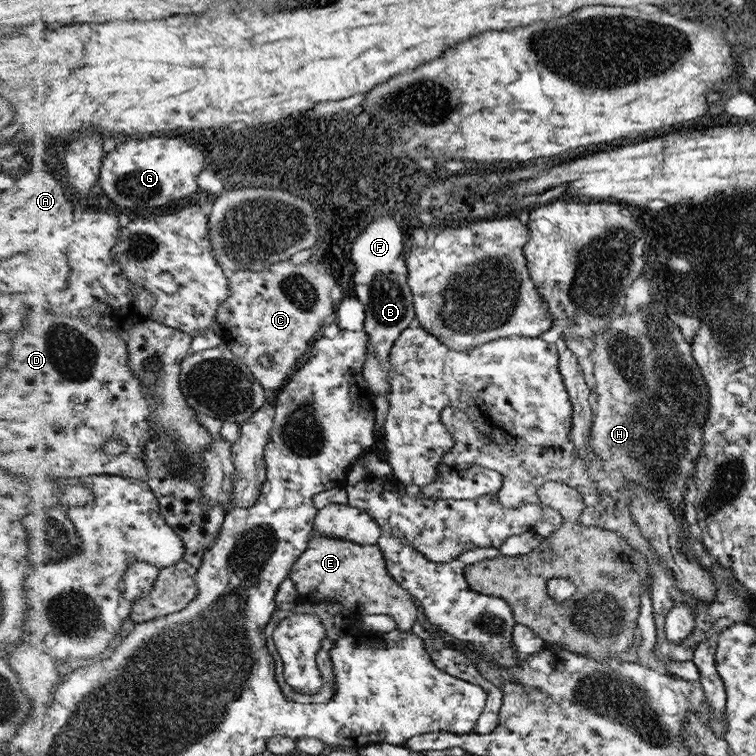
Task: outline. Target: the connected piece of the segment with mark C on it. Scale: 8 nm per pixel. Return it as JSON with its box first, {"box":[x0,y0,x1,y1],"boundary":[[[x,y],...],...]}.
{"box":[216,259,334,393],"boundary":[[[288,259],[286,261],[282,261],[266,270],[256,271],[256,270],[240,270],[236,273],[230,275],[230,288],[231,293],[229,296],[229,300],[225,302],[224,305],[218,309],[218,316],[220,326],[216,332],[225,340],[225,343],[231,347],[231,349],[240,357],[246,361],[246,364],[253,370],[255,377],[262,382],[264,386],[266,386],[266,390],[270,393],[273,390],[281,390],[281,388],[286,384],[288,378],[292,376],[292,374],[296,373],[300,368],[298,364],[304,360],[304,356],[306,356],[306,352],[310,350],[310,344],[308,342],[312,342],[316,336],[318,336],[318,330],[320,330],[320,326],[324,326],[324,324],[320,324],[320,322],[324,322],[322,318],[318,318],[318,316],[322,316],[326,310],[330,310],[332,312],[332,300],[328,298],[330,296],[330,290],[334,288],[334,278],[330,278],[326,272],[322,274],[322,276],[318,276],[314,282],[312,282],[312,296],[310,296],[310,282],[298,282],[296,280],[296,268],[292,266],[292,264],[288,264]]]}

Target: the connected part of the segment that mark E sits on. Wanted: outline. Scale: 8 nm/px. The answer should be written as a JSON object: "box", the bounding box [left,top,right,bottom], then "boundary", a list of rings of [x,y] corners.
{"box":[289,532,418,631],"boundary":[[[311,532],[309,549],[294,561],[289,577],[301,601],[319,600],[341,602],[358,616],[387,614],[393,627],[410,631],[416,622],[418,603],[393,575],[388,571],[382,548],[377,545],[360,546],[354,542],[344,542],[336,538],[326,538]]]}

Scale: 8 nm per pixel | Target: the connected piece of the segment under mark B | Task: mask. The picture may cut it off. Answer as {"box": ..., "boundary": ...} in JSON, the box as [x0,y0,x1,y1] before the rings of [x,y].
{"box":[354,271,416,363],"boundary":[[[387,271],[377,274],[368,284],[356,286],[354,294],[364,304],[364,326],[368,334],[368,346],[371,346],[371,350],[376,349],[377,358],[380,358],[382,363],[386,363],[394,344],[397,343],[397,338],[410,326],[416,324],[409,282],[406,282],[406,276],[398,276]]]}

